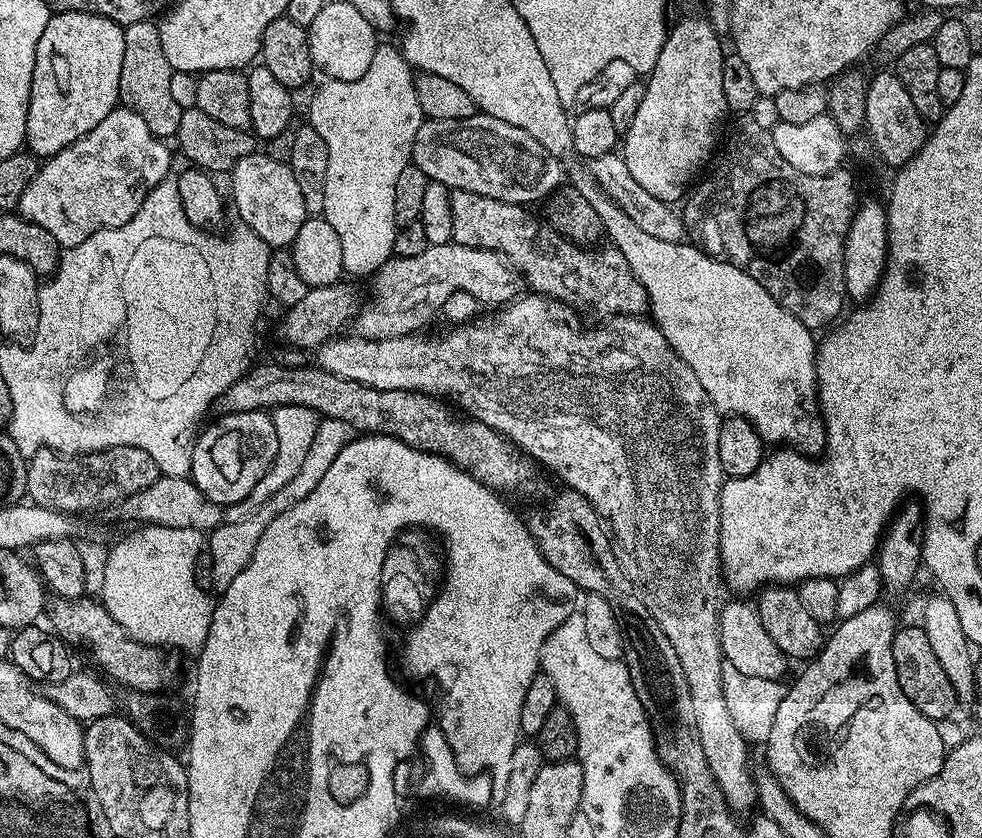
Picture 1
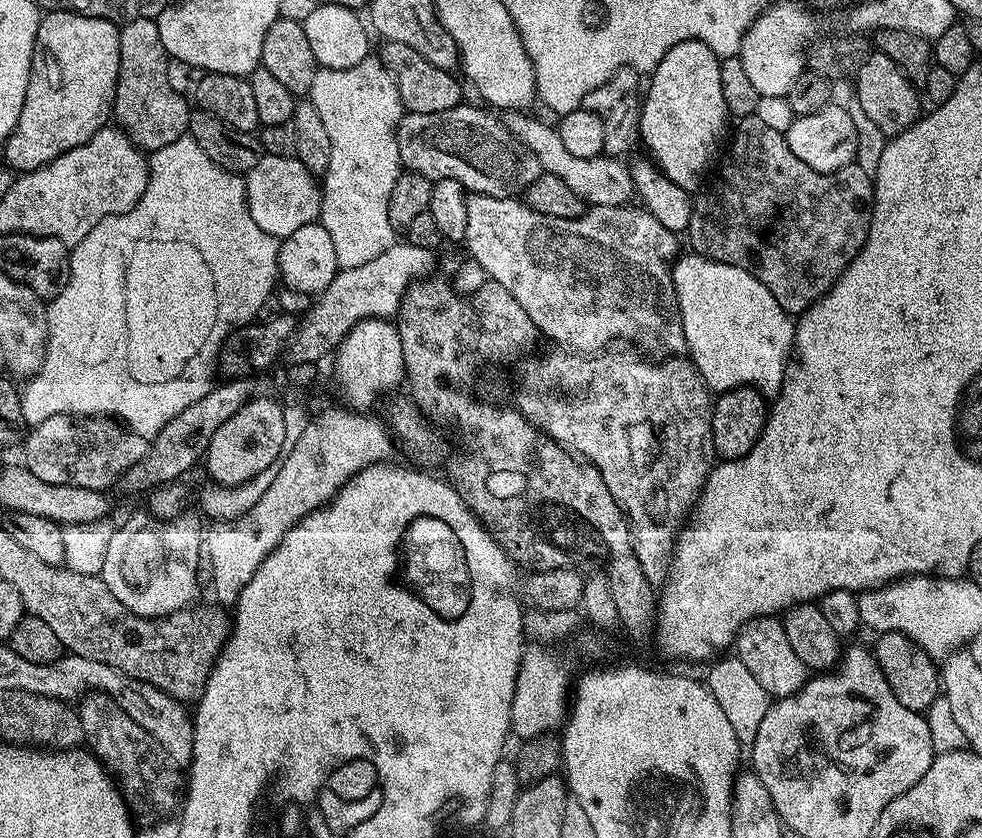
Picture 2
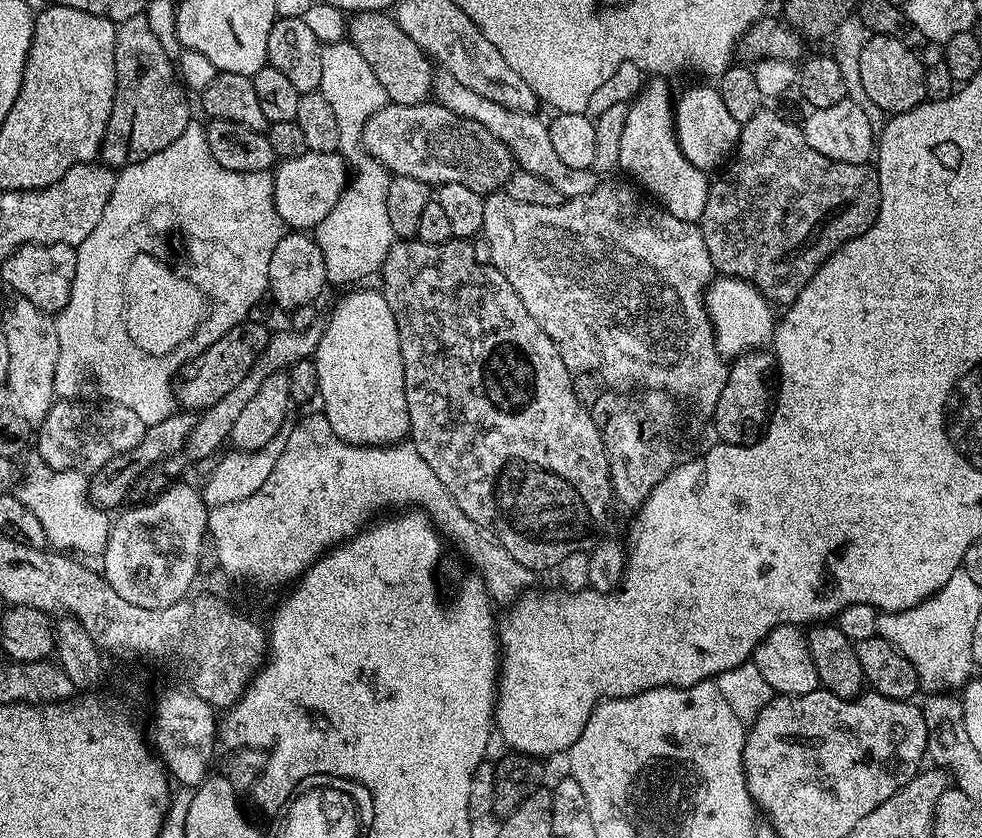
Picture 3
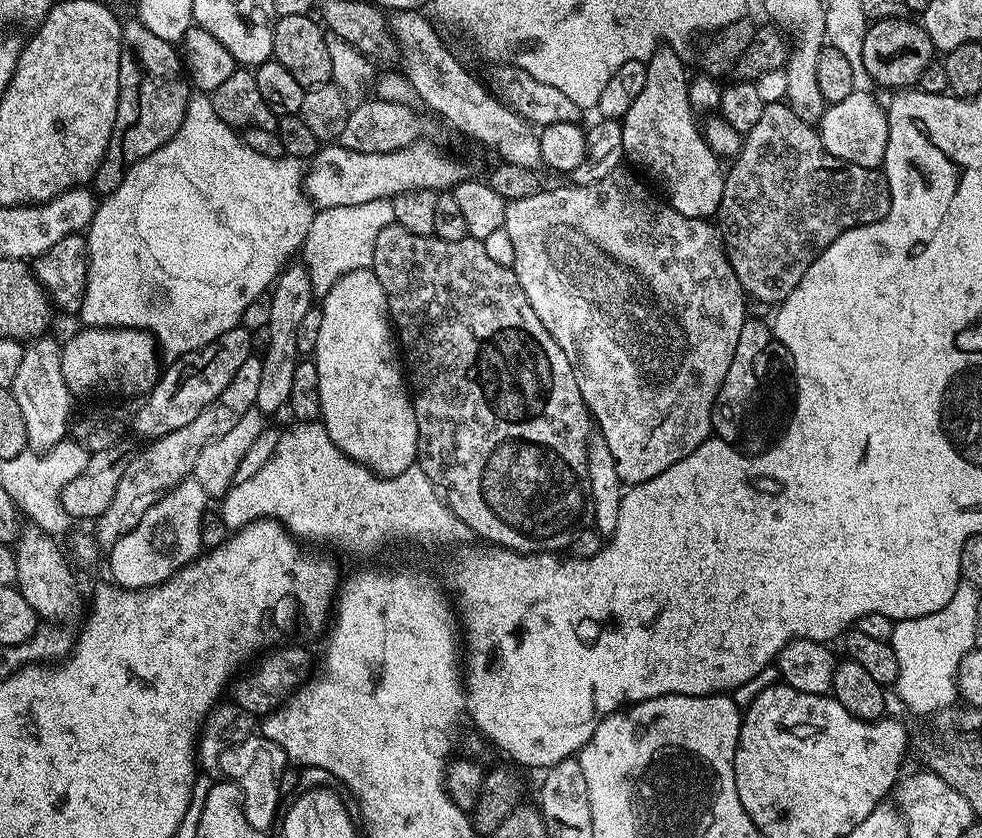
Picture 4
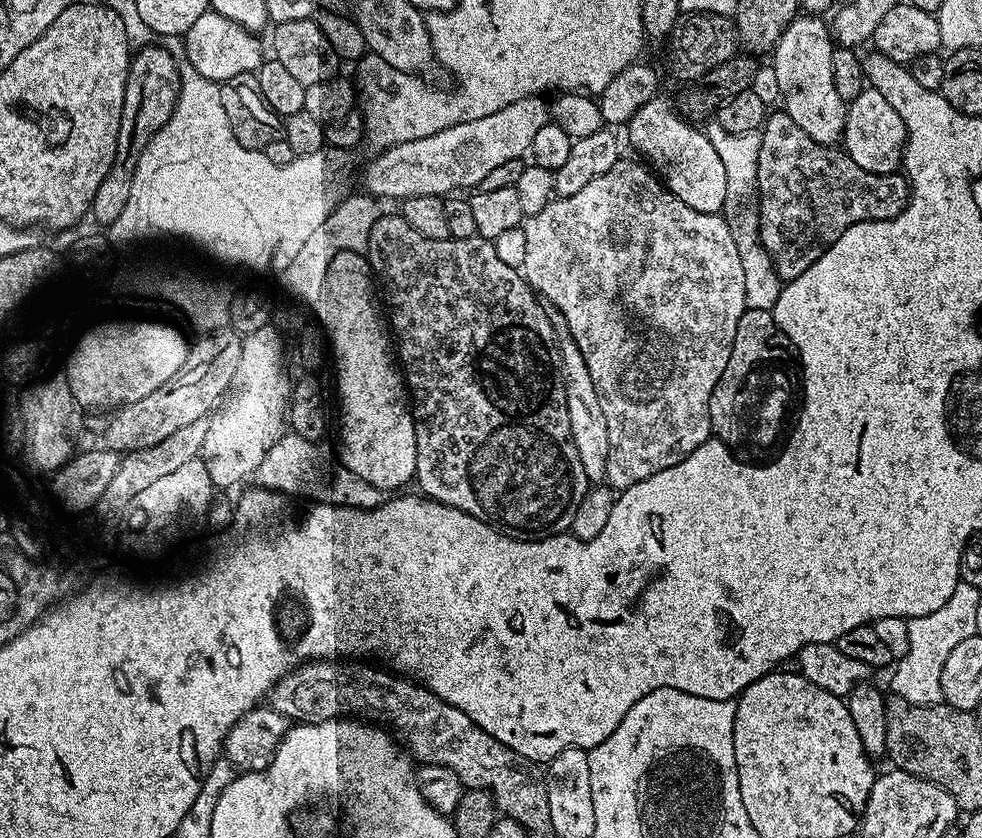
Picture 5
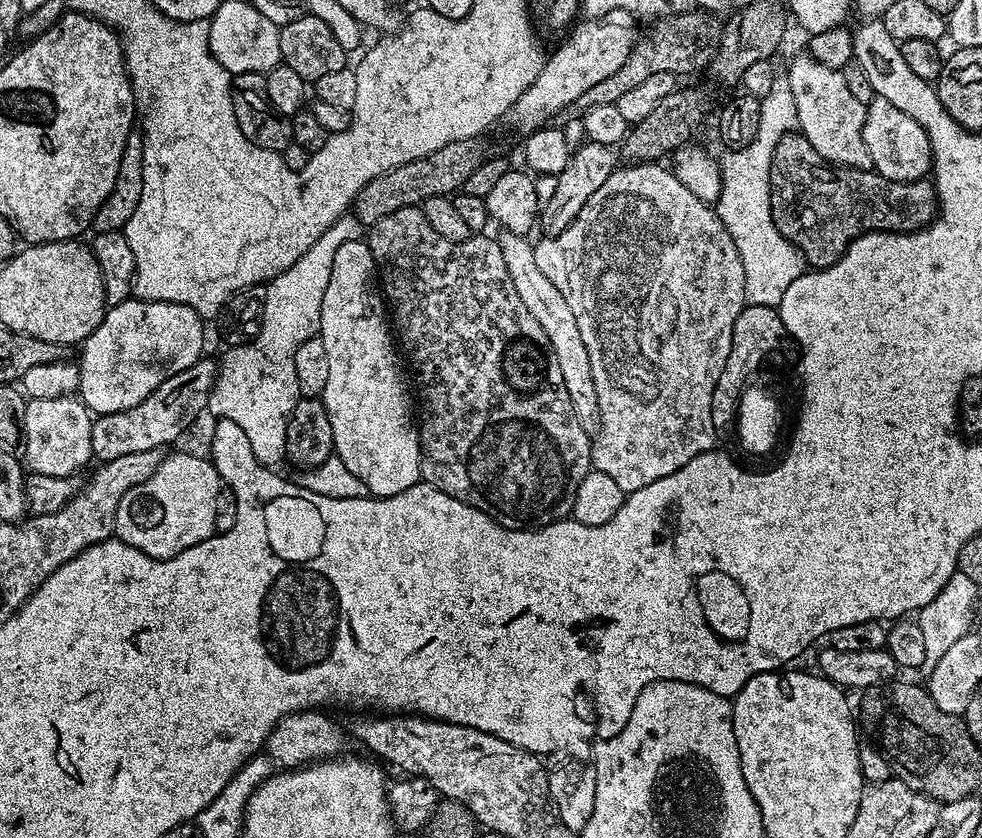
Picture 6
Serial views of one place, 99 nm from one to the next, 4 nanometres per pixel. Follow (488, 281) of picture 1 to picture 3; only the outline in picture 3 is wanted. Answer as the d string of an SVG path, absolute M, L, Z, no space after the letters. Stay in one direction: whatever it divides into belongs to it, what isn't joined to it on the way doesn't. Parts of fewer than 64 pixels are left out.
M319 327L304 328L301 332L273 331L269 335L266 350L262 350L262 354L258 354L258 362L254 362L254 366L250 366L250 374L246 374L246 378L242 378L242 382L238 382L238 386L234 386L234 390L230 390L230 394L226 394L226 398L218 398L218 402L203 409L203 412L197 417L196 429L190 434L186 445L186 456L192 460L204 460L207 456L214 455L224 442L226 444L231 431L234 430L235 422L241 417L241 411L249 405L250 398L254 397L258 391L258 386L261 386L270 374L283 372L300 360L315 357L320 334Z

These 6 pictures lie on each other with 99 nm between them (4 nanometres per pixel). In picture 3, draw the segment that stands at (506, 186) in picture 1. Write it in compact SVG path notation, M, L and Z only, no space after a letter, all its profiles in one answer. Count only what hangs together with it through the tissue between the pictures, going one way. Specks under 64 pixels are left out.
M425 102L414 106L387 103L366 122L360 139L363 151L384 165L392 176L418 178L430 186L462 182L462 186L470 186L470 190L481 194L499 192L508 183L514 171L514 161L510 150L486 126L478 122L470 122L470 118L462 118L454 114L454 110L446 110L446 106L435 102Z

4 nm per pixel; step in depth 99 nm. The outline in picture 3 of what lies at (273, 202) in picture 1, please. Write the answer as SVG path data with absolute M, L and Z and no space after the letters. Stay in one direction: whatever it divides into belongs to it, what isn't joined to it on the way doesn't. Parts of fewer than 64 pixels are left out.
M339 151L335 152L307 152L298 158L290 158L289 160L280 160L275 165L274 175L272 176L272 197L274 198L274 206L278 210L278 214L284 220L285 225L292 230L312 230L316 225L322 222L322 218L326 218L326 214L330 214L330 210L334 210L334 206L338 202L338 198L343 194L344 189L348 186L350 179L350 168L340 157Z

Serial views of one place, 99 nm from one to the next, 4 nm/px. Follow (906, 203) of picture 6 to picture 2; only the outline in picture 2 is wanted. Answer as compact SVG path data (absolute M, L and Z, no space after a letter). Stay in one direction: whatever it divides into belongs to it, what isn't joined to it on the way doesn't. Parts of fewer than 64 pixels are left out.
M753 114L743 117L736 128L736 137L732 140L732 153L728 156L728 165L720 172L720 177L712 184L709 192L701 191L700 197L695 197L690 214L689 224L686 231L686 240L692 243L691 251L697 256L704 256L707 260L717 260L723 264L737 264L740 268L745 268L758 282L762 282L772 291L778 306L790 314L802 314L811 304L815 304L820 297L826 295L836 284L836 279L846 270L848 263L860 253L860 247L866 242L870 222L872 221L872 210L876 206L876 185L874 177L866 174L855 162L842 166L837 172L819 172L810 170L802 158L794 155L794 150L790 150L787 135L780 132L772 124L767 124L760 117L760 114Z

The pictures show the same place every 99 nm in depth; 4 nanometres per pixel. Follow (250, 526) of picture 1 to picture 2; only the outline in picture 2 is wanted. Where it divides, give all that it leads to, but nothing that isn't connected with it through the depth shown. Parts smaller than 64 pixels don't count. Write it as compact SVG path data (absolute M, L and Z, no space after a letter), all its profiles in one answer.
M347 407L328 408L311 417L302 430L299 438L291 443L286 455L279 461L280 469L274 482L267 487L265 494L254 506L247 510L246 514L233 520L218 520L211 525L213 527L206 532L206 564L212 574L210 591L213 592L215 603L220 606L235 605L236 599L242 594L242 590L252 580L252 575L258 566L271 554L278 542L295 524L302 518L306 518L314 510L329 504L337 494L364 468L372 464L383 464L391 461L392 448L394 449L394 437L388 431L383 419L375 420L372 414L363 414L356 410L349 410Z

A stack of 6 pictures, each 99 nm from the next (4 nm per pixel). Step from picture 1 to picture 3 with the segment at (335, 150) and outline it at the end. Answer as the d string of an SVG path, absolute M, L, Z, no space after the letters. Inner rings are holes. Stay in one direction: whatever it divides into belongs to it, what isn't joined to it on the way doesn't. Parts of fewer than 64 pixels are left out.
M341 39L332 43L325 43L322 50L322 82L318 91L330 102L334 109L334 118L338 118L338 130L340 131L340 143L360 144L362 130L366 122L384 105L389 103L386 90L382 90L382 82L374 75L374 70L358 54L356 47L347 39ZM357 150L353 154L352 160L355 175L349 179L348 186L338 198L334 210L330 210L330 214L326 214L326 218L322 218L322 222L316 225L314 229L318 246L322 246L328 282L332 286L335 286L335 284L348 284L344 286L350 286L353 285L350 283L354 280L364 282L367 281L364 280L367 276L372 276L375 272L377 275L384 267L384 259L394 239L394 233L390 226L390 217L386 214L386 190L390 179L388 169L363 150Z

